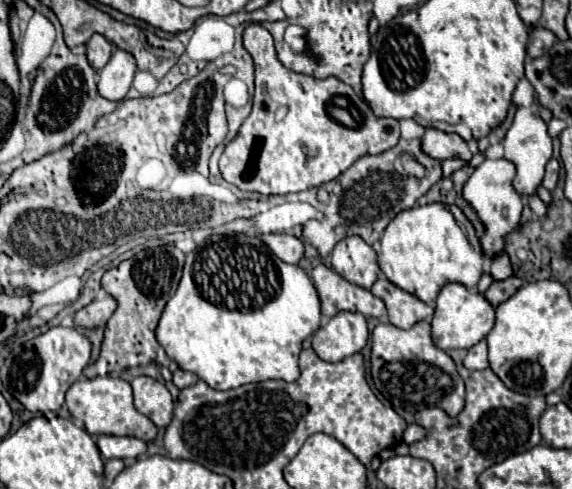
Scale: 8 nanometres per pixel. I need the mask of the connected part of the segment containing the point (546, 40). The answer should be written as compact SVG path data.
M536 26L534 32L532 32L532 42L528 44L530 58L544 56L544 52L548 52L548 48L552 48L554 42L556 42L556 36L552 36L552 32L548 32L546 28Z

